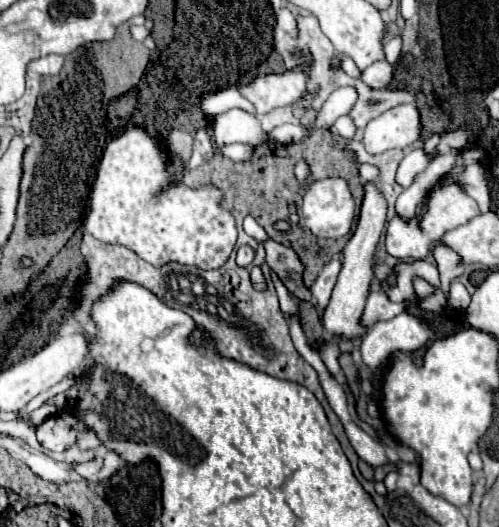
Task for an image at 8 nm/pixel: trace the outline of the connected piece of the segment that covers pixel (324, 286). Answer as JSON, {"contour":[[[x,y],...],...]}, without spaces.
{"contour":[[[330,260],[324,270],[320,272],[320,276],[316,278],[316,284],[312,284],[312,294],[320,306],[320,310],[324,310],[328,306],[328,300],[330,300],[330,294],[336,286],[336,278],[340,274],[340,260]]]}

